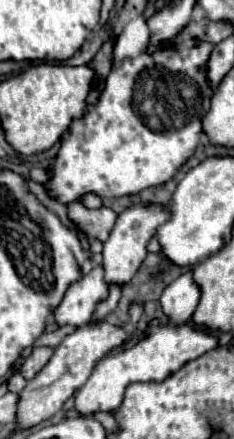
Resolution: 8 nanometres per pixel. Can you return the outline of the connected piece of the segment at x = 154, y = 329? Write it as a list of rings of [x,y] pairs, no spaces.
[[[157,320],[149,324],[147,338],[137,342],[129,350],[121,350],[119,354],[109,354],[105,356],[89,376],[89,380],[77,390],[75,394],[75,410],[81,416],[93,416],[97,412],[109,412],[115,414],[123,402],[125,390],[129,384],[135,382],[163,382],[169,378],[169,374],[175,374],[181,370],[181,366],[197,360],[201,354],[207,354],[217,346],[217,338],[195,326],[181,326],[181,328],[171,328],[171,326],[161,326]]]

